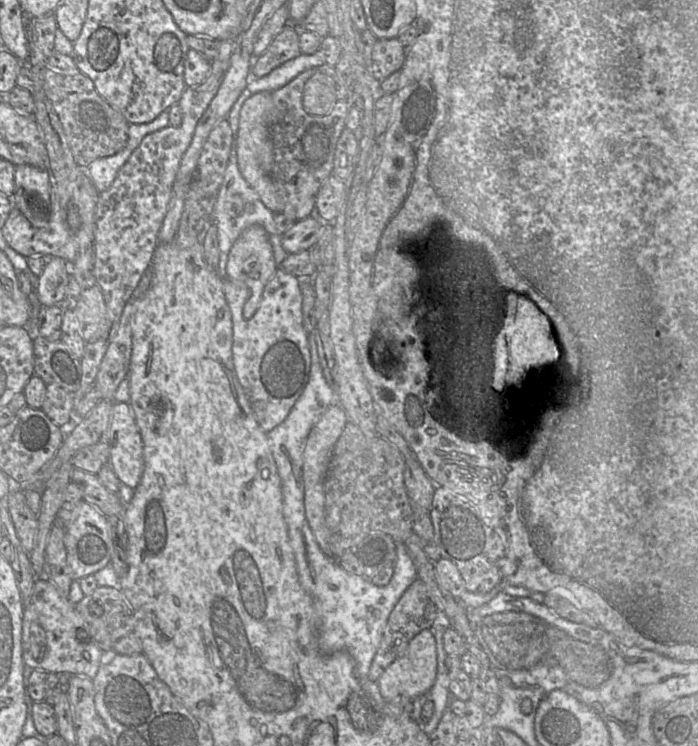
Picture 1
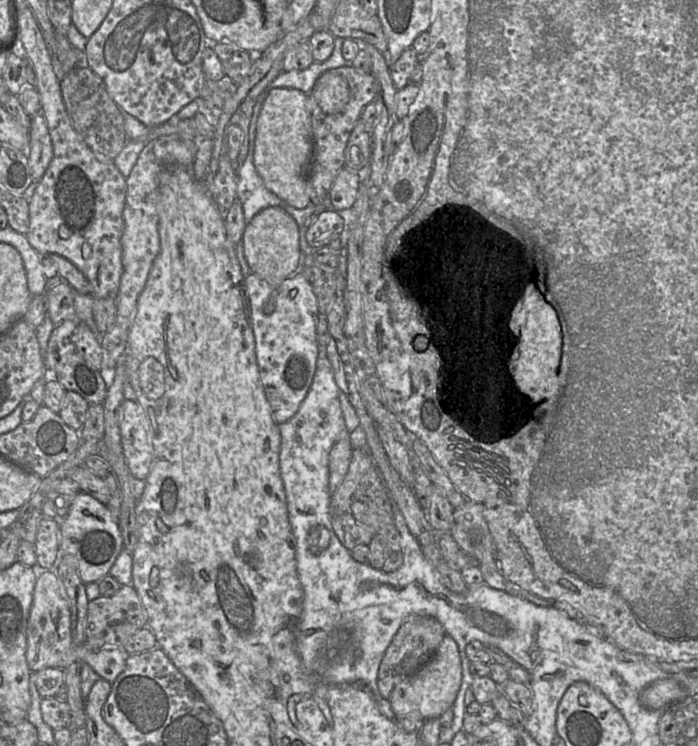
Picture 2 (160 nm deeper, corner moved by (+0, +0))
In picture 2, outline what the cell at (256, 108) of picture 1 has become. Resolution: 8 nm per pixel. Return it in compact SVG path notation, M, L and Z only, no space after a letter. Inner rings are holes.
M294 88L271 89L259 112L256 124L253 163L265 187L289 206L303 209L311 204L306 174L312 159L313 137L311 114L307 108L308 94Z

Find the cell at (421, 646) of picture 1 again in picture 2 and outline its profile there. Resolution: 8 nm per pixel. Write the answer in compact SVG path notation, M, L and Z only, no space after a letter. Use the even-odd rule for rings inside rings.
M446 635L435 655L414 675L398 684L389 702L395 717L419 713L424 719L436 719L452 709L462 684L462 663L457 643Z

